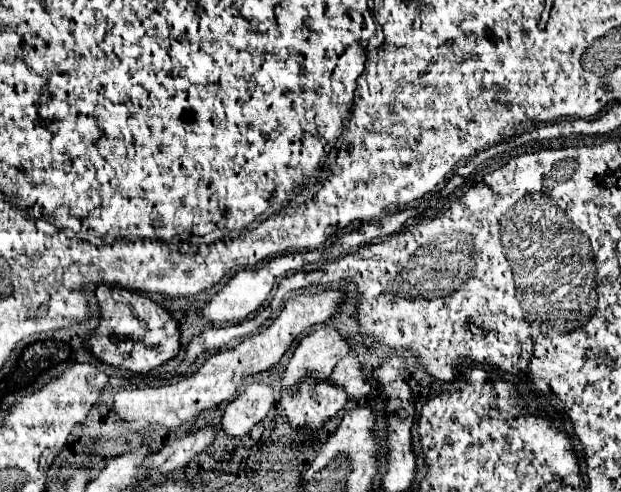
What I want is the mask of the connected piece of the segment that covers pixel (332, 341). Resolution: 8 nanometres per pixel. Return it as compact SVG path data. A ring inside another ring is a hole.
M323 325L305 335L281 379L283 389L295 389L297 381L309 373L315 377L329 377L337 361L353 349L351 341L343 337L335 327Z

